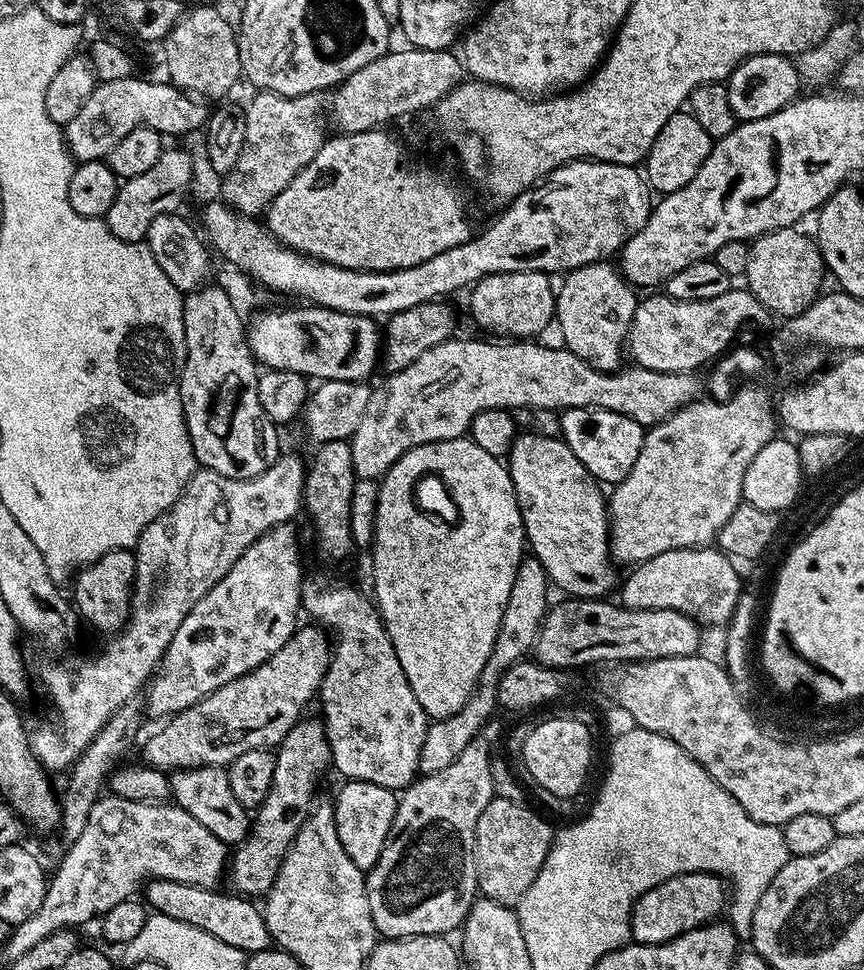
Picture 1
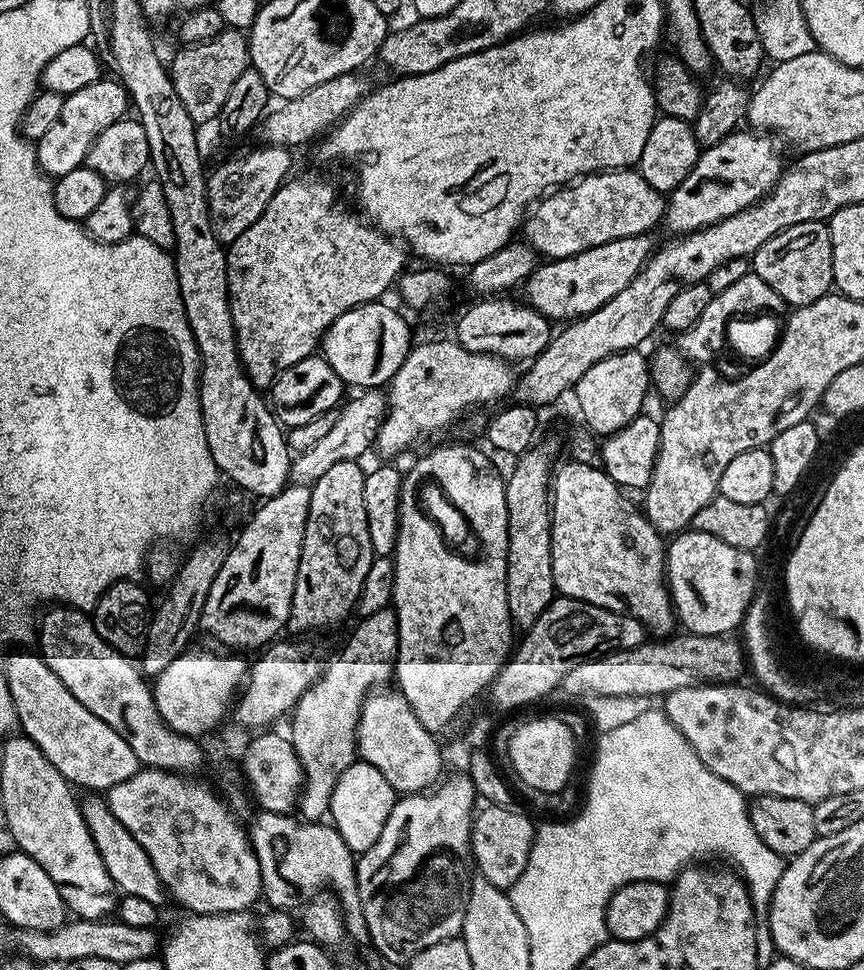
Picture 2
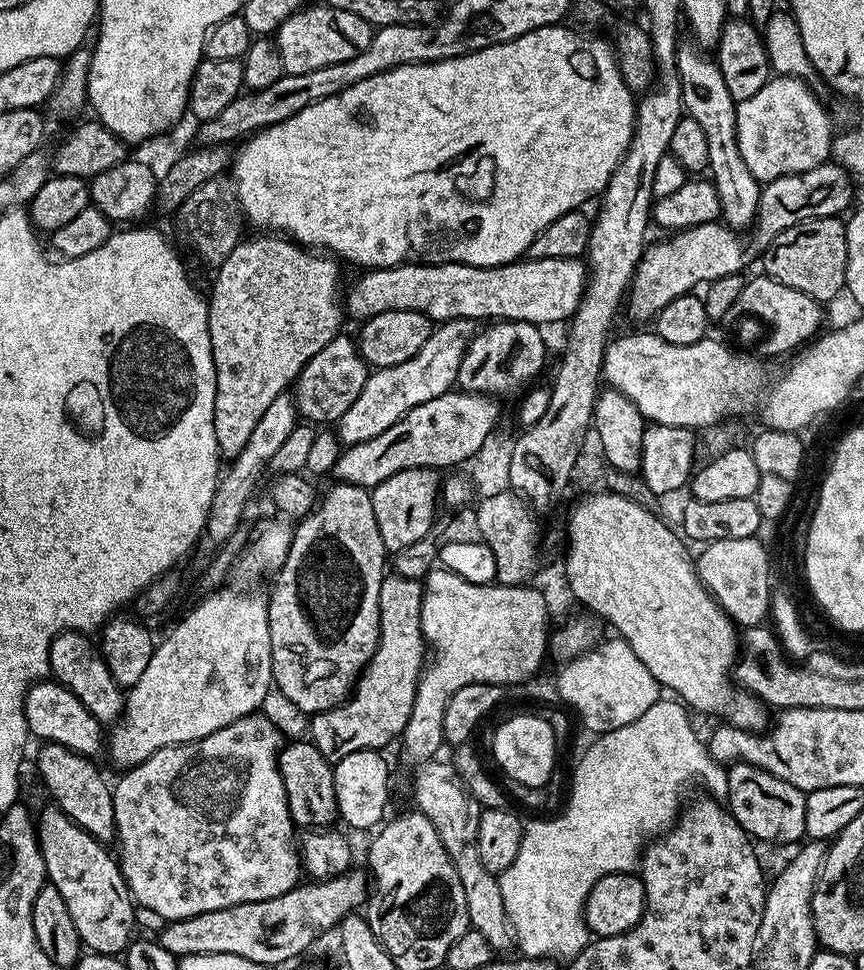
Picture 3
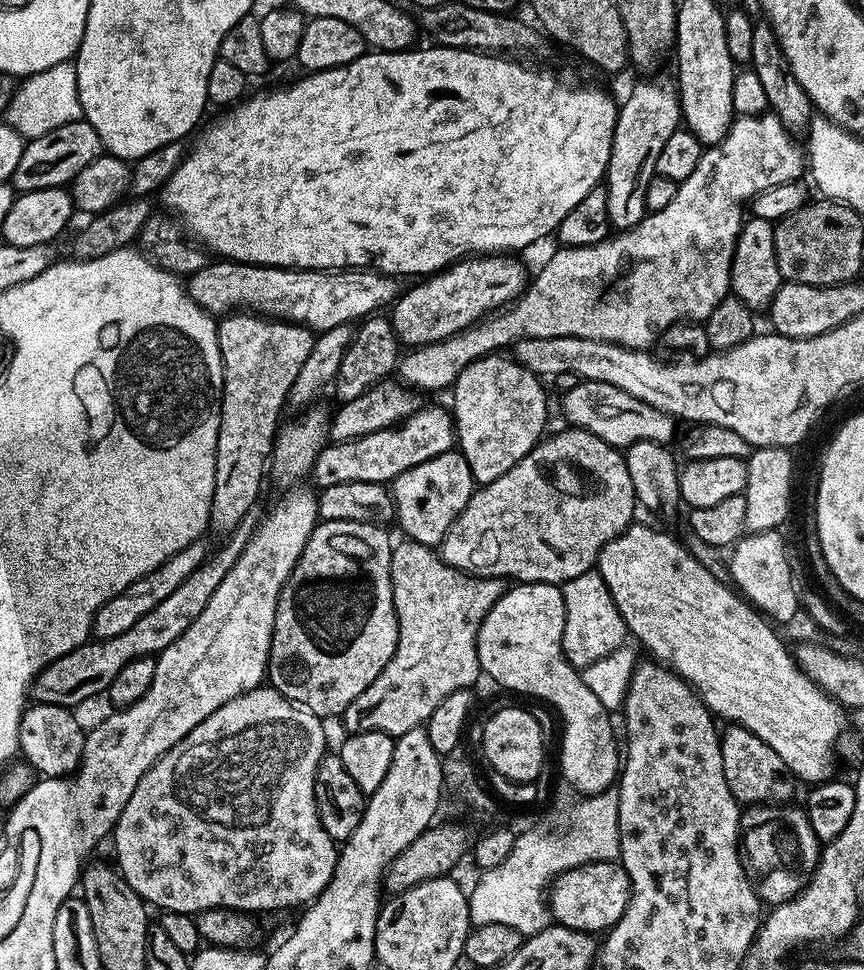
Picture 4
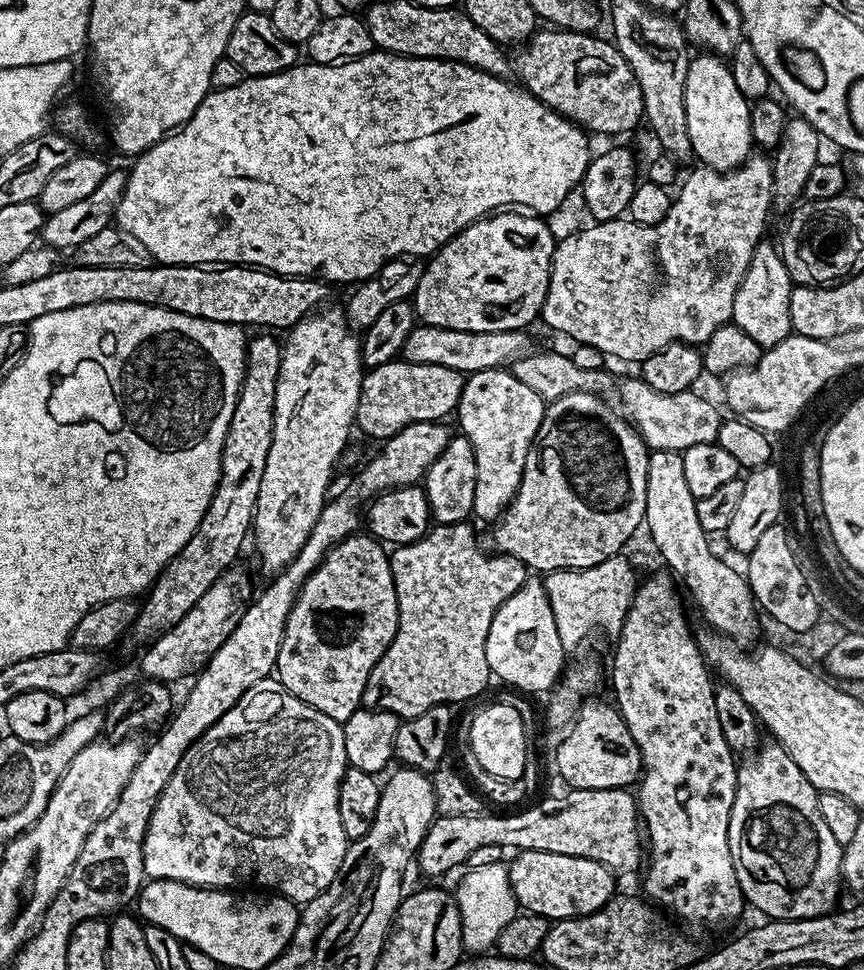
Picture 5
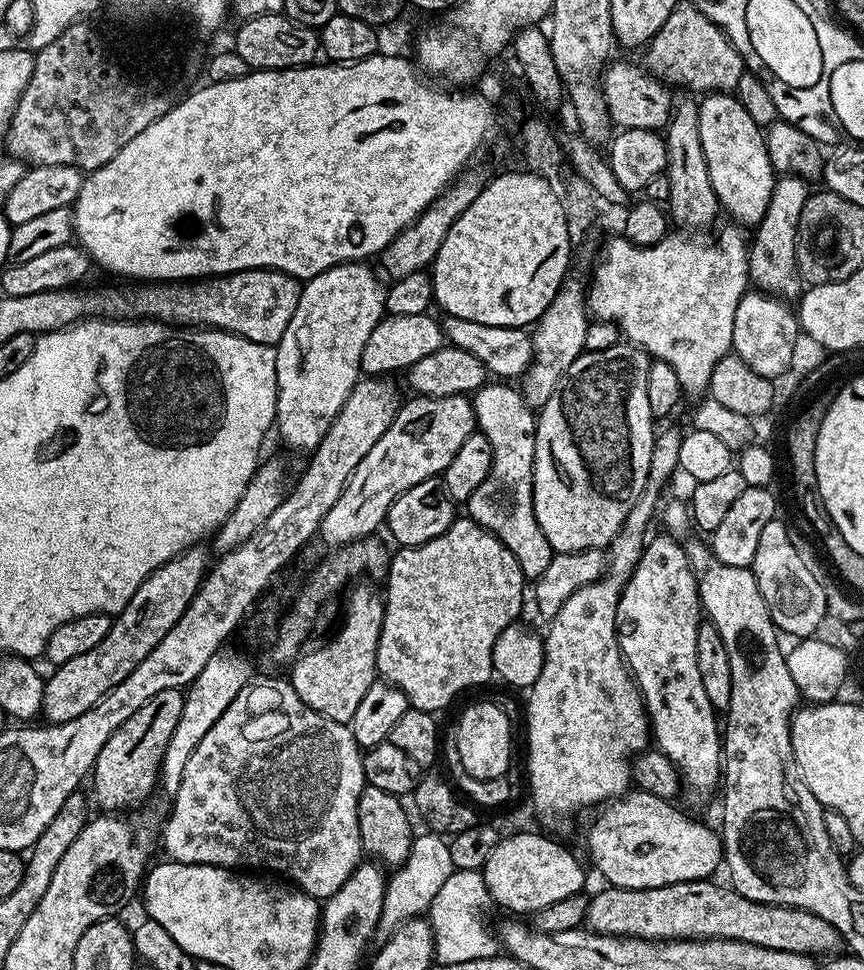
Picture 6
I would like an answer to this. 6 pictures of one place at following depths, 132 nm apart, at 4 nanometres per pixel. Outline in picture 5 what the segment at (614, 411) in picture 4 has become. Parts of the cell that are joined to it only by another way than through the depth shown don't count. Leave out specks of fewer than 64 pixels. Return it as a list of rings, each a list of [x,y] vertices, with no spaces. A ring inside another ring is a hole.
[[[534,350],[526,358],[514,362],[510,371],[518,382],[530,386],[534,394],[538,394],[551,402],[562,398],[571,392],[593,392],[608,402],[616,402],[619,398],[624,403],[622,415],[637,434],[644,439],[644,443],[652,450],[670,450],[671,452],[684,453],[690,446],[711,444],[715,441],[722,423],[722,415],[704,396],[699,396],[696,390],[679,392],[678,394],[658,394],[658,390],[650,390],[646,382],[635,375],[619,380],[611,376],[604,368],[582,370],[574,366],[571,355],[560,352],[540,352]]]

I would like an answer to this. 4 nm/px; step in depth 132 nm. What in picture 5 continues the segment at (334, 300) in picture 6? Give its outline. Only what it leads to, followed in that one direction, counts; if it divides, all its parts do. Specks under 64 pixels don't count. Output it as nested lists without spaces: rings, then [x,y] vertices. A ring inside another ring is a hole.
[[[336,308],[329,312],[316,310],[304,316],[297,324],[287,329],[288,341],[283,341],[280,349],[280,369],[278,370],[278,386],[274,390],[274,430],[272,431],[272,441],[270,442],[270,454],[266,454],[266,470],[262,470],[262,486],[258,486],[258,502],[252,515],[251,535],[256,536],[256,552],[260,555],[260,564],[268,571],[268,574],[275,574],[280,569],[285,568],[291,560],[302,550],[306,538],[310,538],[310,530],[314,530],[314,522],[318,522],[318,514],[324,509],[326,501],[329,499],[328,483],[332,480],[332,471],[336,468],[336,463],[341,463],[345,448],[349,447],[348,435],[354,432],[356,423],[356,411],[358,410],[358,398],[360,397],[360,387],[364,381],[365,367],[364,361],[360,359],[361,337],[348,326],[347,315]]]

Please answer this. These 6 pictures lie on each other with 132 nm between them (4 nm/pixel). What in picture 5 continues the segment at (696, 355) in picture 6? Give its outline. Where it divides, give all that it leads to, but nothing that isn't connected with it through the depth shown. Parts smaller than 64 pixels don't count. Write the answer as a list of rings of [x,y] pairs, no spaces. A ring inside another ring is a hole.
[[[753,154],[739,168],[732,168],[729,172],[719,172],[713,168],[696,166],[696,169],[685,178],[684,185],[682,184],[683,180],[679,185],[680,193],[678,191],[675,193],[670,206],[670,214],[666,214],[666,218],[662,218],[662,222],[658,222],[654,226],[642,226],[631,218],[601,220],[595,222],[589,229],[559,241],[552,255],[550,286],[544,299],[542,320],[545,320],[554,331],[569,336],[577,345],[585,344],[596,347],[598,351],[604,353],[605,357],[621,356],[622,359],[633,360],[633,362],[646,359],[650,354],[662,350],[662,346],[673,344],[676,340],[702,346],[708,341],[710,334],[714,334],[714,330],[718,330],[718,326],[729,323],[732,318],[734,294],[738,294],[738,286],[750,266],[750,258],[754,254],[754,250],[759,246],[760,241],[765,239],[764,227],[768,224],[768,212],[773,211],[771,159],[764,154]]]

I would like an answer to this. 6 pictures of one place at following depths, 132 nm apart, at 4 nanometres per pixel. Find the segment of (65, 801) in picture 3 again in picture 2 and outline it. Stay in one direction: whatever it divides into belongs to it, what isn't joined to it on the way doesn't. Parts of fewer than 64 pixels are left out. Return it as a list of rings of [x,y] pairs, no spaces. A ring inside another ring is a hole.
[[[88,794],[80,800],[80,813],[91,832],[98,854],[102,857],[102,864],[117,889],[123,894],[132,897],[143,898],[146,902],[152,902],[156,907],[163,905],[166,893],[163,884],[154,870],[149,856],[142,849],[141,844],[128,830],[114,818],[107,799],[100,794]]]

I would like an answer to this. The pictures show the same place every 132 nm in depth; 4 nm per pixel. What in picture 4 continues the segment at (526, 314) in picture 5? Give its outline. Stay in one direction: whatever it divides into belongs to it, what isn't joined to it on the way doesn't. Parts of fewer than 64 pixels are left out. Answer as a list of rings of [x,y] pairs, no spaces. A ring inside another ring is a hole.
[[[473,254],[421,279],[391,305],[396,339],[404,346],[433,344],[469,328],[489,314],[511,305],[530,283],[520,258],[512,254]],[[408,292],[408,293],[407,293]],[[412,344],[412,345],[408,345]]]

